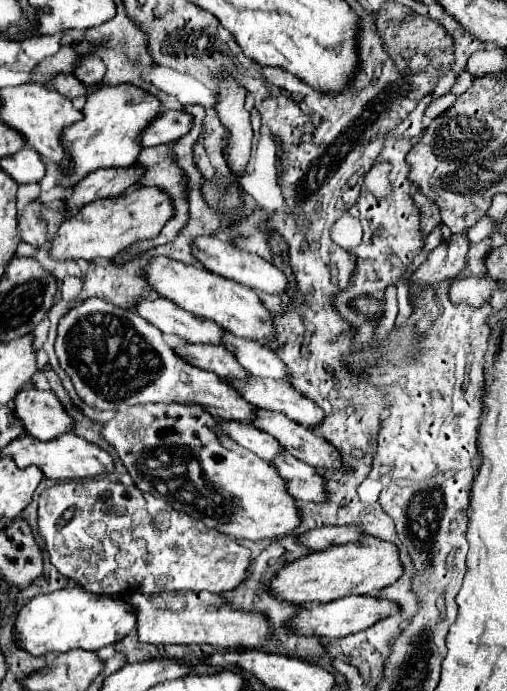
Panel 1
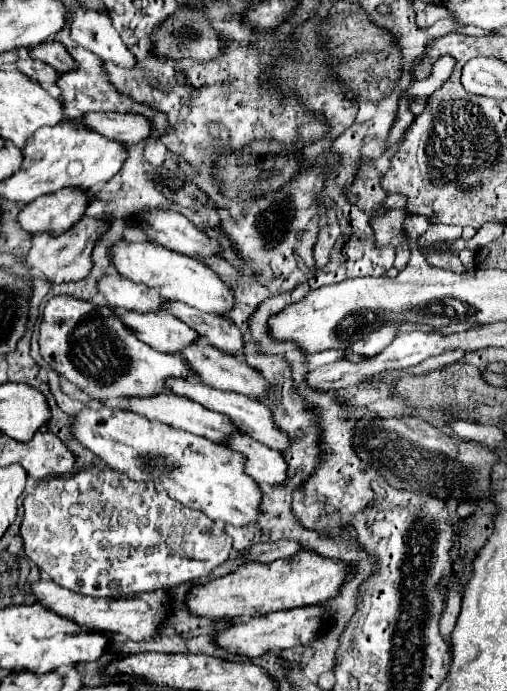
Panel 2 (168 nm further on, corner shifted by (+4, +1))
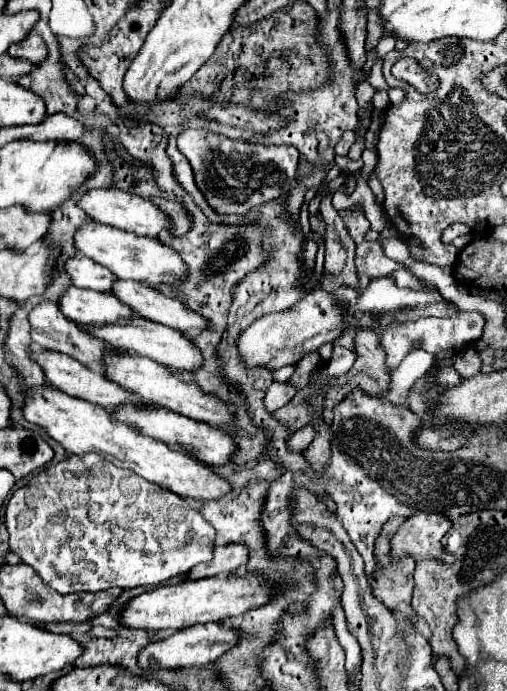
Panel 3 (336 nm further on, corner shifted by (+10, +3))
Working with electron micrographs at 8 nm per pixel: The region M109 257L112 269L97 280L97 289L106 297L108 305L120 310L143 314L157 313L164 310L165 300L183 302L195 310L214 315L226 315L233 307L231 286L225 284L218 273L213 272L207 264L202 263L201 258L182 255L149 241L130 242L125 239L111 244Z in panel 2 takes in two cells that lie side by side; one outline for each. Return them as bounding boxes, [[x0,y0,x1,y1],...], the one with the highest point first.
[[109,239,233,315],[97,269,165,314]]

